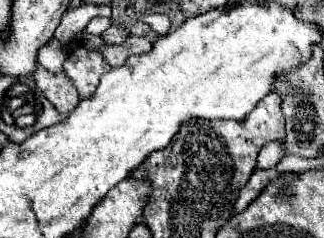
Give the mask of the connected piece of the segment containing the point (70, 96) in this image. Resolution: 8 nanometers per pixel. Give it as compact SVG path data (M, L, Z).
M39 67L33 73L33 79L35 79L37 87L43 91L43 95L57 107L59 113L67 115L77 107L79 95L73 89L73 85L65 73L49 73L47 69Z

